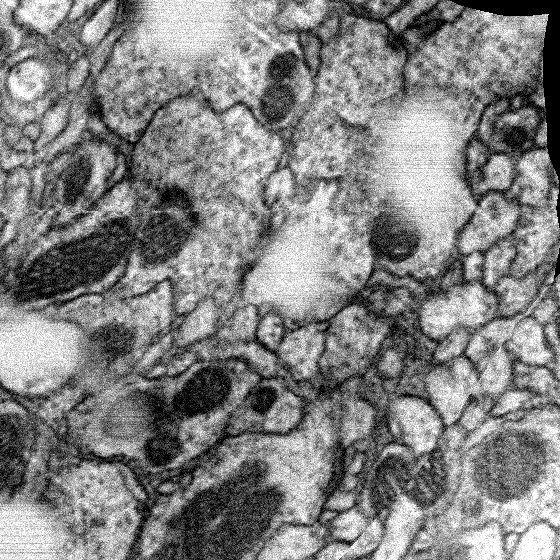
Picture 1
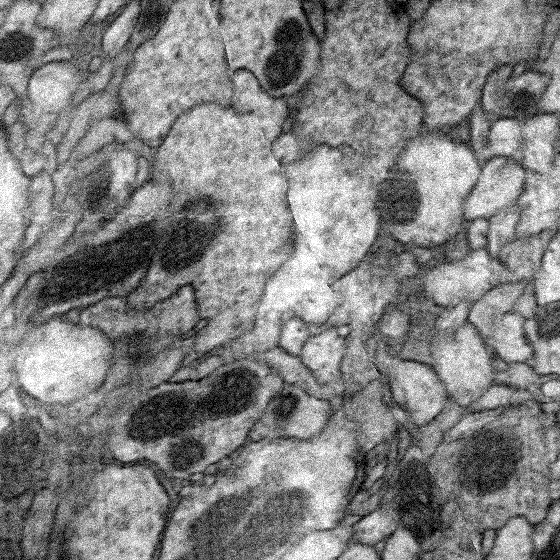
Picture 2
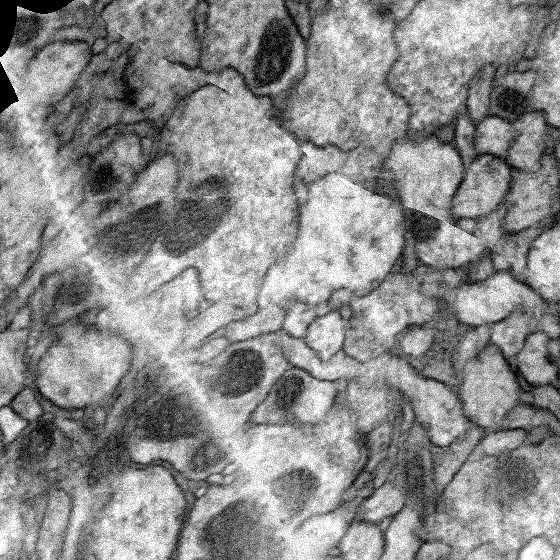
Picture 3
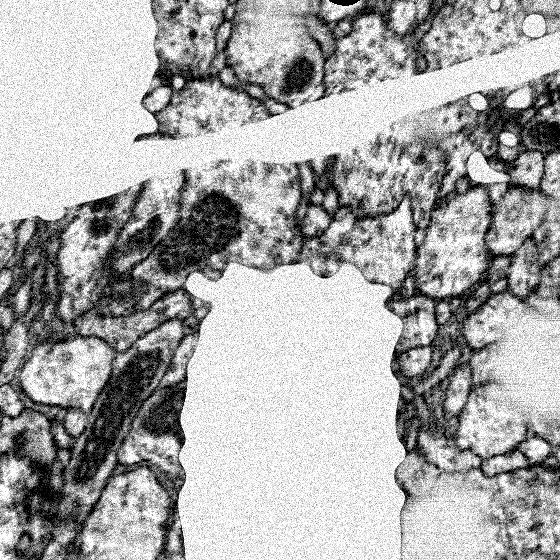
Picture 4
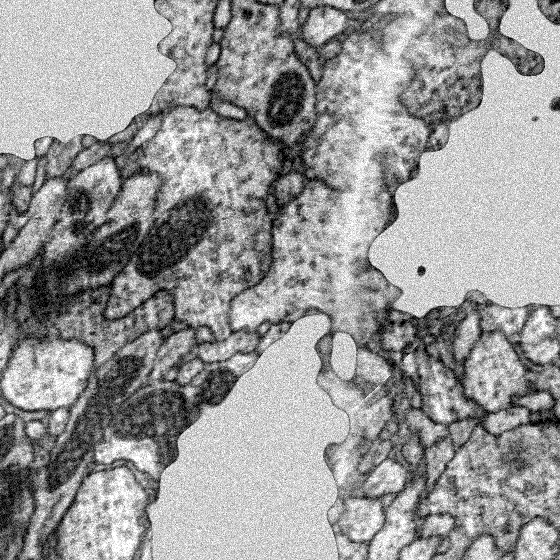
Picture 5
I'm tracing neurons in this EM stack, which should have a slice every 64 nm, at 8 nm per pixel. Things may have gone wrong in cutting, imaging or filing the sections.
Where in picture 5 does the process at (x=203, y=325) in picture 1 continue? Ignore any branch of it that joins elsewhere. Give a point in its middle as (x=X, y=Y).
(x=178, y=344)

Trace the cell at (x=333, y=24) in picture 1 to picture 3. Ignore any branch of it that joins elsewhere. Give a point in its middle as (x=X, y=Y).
(x=317, y=4)

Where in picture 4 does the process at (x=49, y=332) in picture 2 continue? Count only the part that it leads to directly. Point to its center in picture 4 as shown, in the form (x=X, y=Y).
(x=71, y=373)

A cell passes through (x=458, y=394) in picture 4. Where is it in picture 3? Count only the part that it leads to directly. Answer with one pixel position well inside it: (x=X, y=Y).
(x=475, y=341)

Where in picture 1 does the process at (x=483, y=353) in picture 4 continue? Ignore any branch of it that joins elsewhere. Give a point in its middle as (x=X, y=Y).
(x=496, y=334)

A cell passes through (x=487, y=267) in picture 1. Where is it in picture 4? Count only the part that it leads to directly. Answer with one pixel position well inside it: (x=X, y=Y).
(x=526, y=274)

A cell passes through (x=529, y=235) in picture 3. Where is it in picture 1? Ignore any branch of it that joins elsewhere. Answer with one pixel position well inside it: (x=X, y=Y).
(x=514, y=295)

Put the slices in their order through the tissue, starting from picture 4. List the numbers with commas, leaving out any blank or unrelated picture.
4, 5, 3, 2, 1

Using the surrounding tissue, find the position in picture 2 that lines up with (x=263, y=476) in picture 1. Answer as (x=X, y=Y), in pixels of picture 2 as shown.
(x=285, y=480)

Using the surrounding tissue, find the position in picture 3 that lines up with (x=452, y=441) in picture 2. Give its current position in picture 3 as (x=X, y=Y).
(x=474, y=460)

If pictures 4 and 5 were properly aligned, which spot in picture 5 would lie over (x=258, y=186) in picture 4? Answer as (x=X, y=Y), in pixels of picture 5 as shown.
(x=235, y=177)

